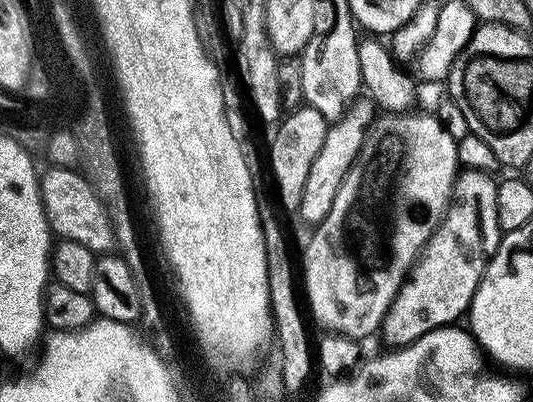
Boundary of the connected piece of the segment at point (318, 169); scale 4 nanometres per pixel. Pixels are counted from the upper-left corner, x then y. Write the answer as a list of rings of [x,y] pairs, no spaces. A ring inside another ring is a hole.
[[[362,98],[352,105],[346,117],[331,127],[324,142],[324,150],[320,150],[320,158],[312,162],[312,174],[308,174],[308,186],[304,186],[300,216],[303,216],[310,226],[320,225],[328,218],[328,210],[332,210],[332,202],[336,202],[340,186],[344,186],[347,170],[363,155],[362,147],[366,144],[366,132],[368,136],[375,119],[375,105],[369,99]]]

